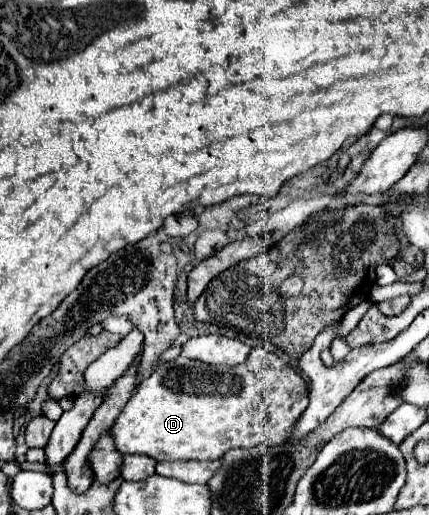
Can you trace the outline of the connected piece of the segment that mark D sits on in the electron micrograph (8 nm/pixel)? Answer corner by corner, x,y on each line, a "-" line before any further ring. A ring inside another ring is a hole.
255,347
247,359
247,363
239,367
227,365
207,365
197,359
177,357
175,361
161,363
151,377
143,379
137,387
137,393
127,401
121,411
117,423
111,427
111,435
115,437
115,447
127,453
143,453
153,457
155,461
179,461
179,459
197,459
209,461
223,457
233,447
257,447
257,445
281,445
285,443
291,427
305,411
309,403
309,391
303,379
295,373
291,365
287,365
275,353
265,351
263,347

